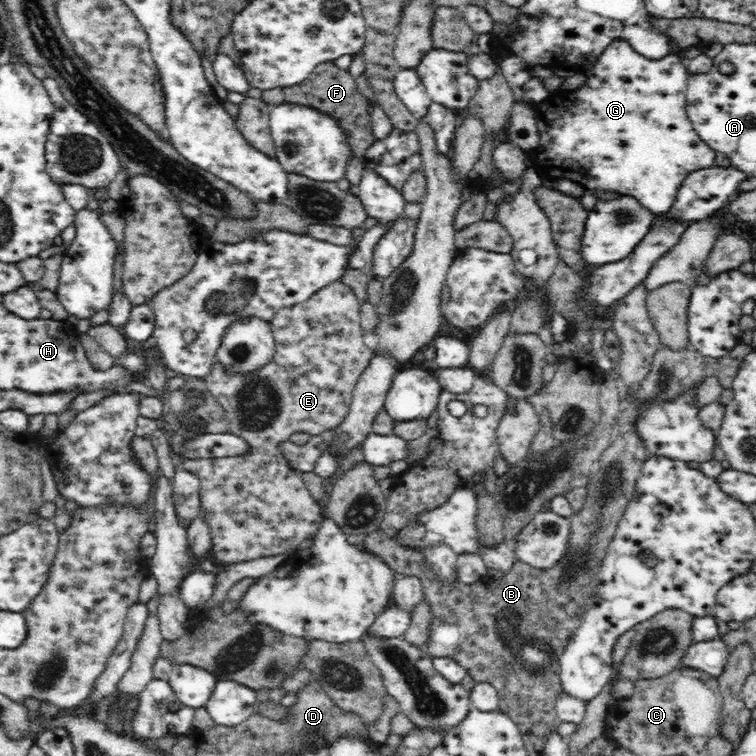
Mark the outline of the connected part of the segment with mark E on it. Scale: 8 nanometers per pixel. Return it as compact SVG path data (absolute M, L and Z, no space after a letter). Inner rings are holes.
M341 280L334 281L328 284L328 286L322 287L316 294L308 298L306 302L290 306L288 309L281 309L276 314L271 324L274 342L276 343L276 354L274 354L273 361L269 363L265 368L260 371L254 372L254 374L248 375L226 375L223 373L224 368L216 364L213 366L213 370L209 376L203 378L206 383L206 387L212 396L216 398L218 403L222 405L224 413L226 413L226 419L228 419L228 434L236 434L240 436L244 441L250 445L250 452L244 454L244 456L229 456L220 458L197 458L197 459L185 459L184 469L193 471L198 477L198 481L201 482L201 510L206 513L206 521L210 525L211 548L214 557L218 559L221 564L240 564L240 562L248 562L248 560L256 560L256 558L278 556L278 554L294 555L298 550L298 546L302 546L302 542L310 542L310 538L314 538L314 535L318 532L320 525L323 521L322 514L324 513L324 506L319 505L316 502L300 477L300 472L294 470L286 457L280 450L280 443L286 442L292 434L295 432L306 432L311 435L317 435L325 430L332 430L336 428L342 421L345 420L346 415L349 413L351 402L353 399L353 392L355 384L358 382L362 372L369 366L370 358L373 357L373 351L370 350L364 341L362 341L363 331L360 327L360 311L361 300L357 297L357 294L349 287L346 286Z

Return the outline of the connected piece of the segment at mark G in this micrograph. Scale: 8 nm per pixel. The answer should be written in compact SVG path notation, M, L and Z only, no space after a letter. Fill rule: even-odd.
M613 41L613 44L598 57L598 62L592 68L584 71L586 75L586 85L577 88L576 91L560 91L549 95L545 100L536 102L533 110L535 111L536 125L540 132L540 146L538 148L526 151L527 157L532 157L534 171L540 178L542 176L551 180L572 180L581 185L587 192L599 190L618 191L621 195L635 198L642 206L645 206L652 214L661 215L668 210L675 201L678 187L682 184L683 178L688 173L696 170L706 169L707 167L716 166L716 153L706 145L698 134L695 132L689 116L687 115L687 90L689 83L689 74L686 69L686 63L677 55L669 54L668 57L661 58L660 61L650 61L641 54L638 54L626 41Z

